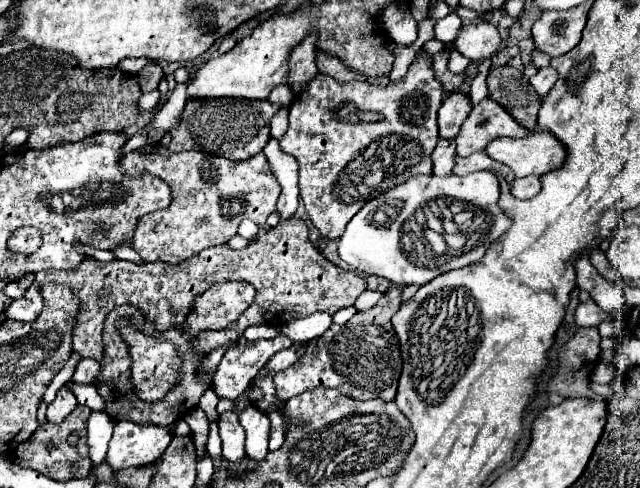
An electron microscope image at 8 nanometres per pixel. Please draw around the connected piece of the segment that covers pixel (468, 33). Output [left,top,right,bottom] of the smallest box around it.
[453,22,501,60]

